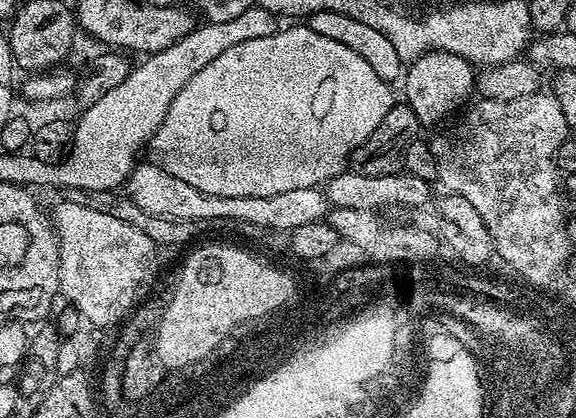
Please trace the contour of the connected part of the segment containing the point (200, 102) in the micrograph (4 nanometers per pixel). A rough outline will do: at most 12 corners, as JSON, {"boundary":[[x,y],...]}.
{"boundary":[[306,26],[223,50],[152,163],[227,198],[316,188],[391,84]]}

